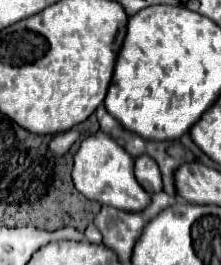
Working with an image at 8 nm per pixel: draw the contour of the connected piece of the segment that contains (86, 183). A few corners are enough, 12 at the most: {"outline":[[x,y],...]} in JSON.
{"outline":[[109,135],[85,137],[73,183],[89,201],[141,213],[151,195]]}

